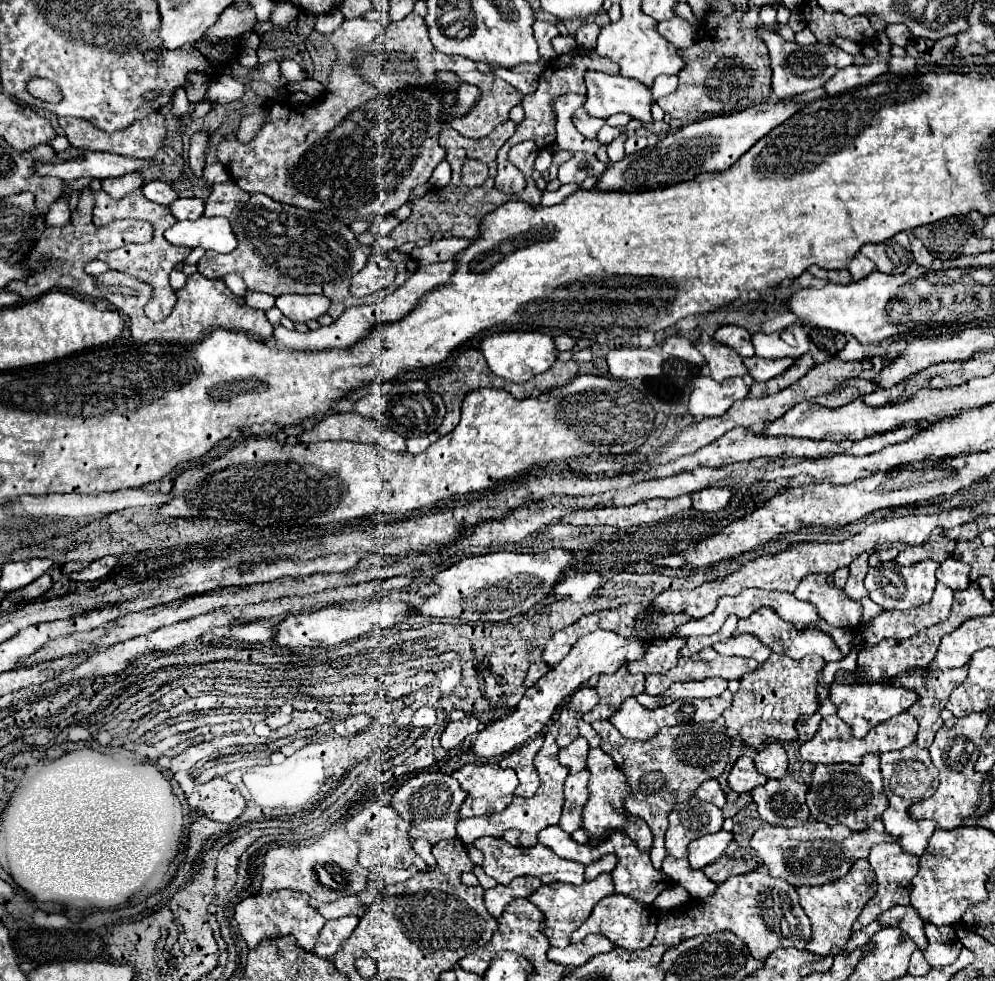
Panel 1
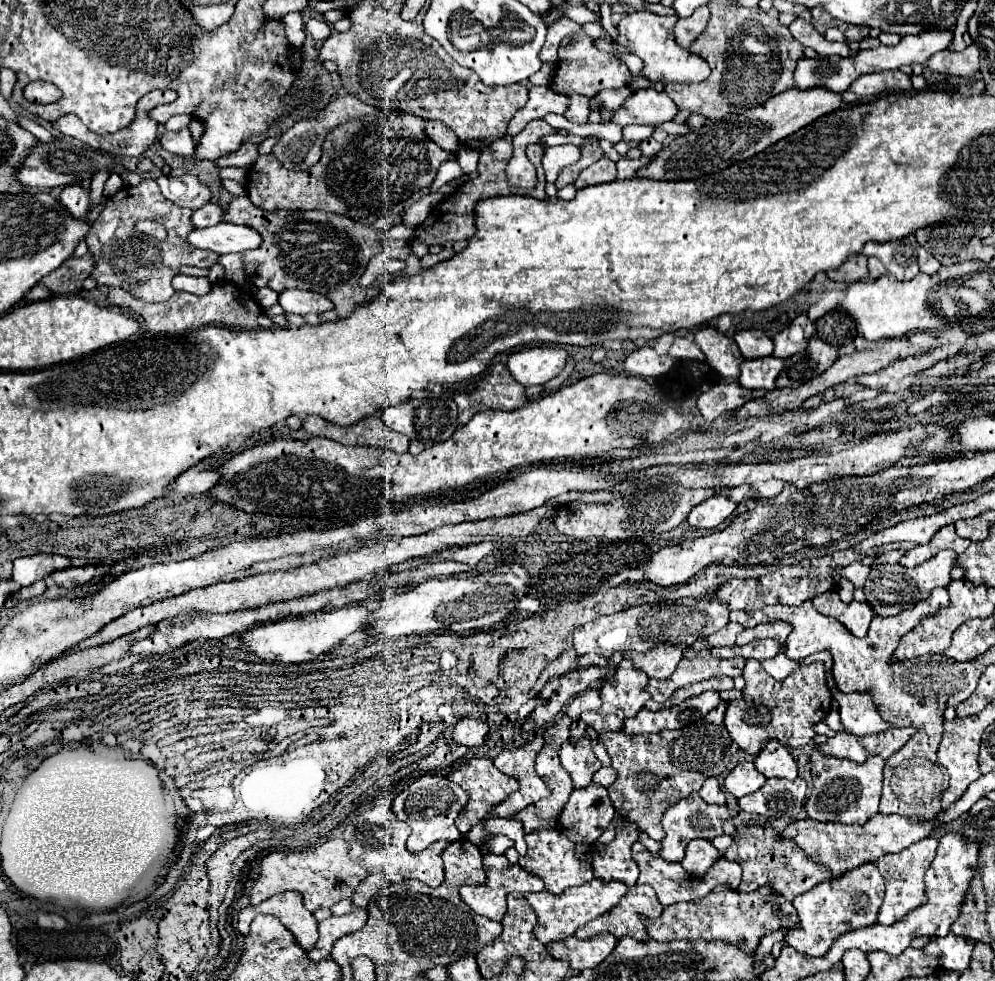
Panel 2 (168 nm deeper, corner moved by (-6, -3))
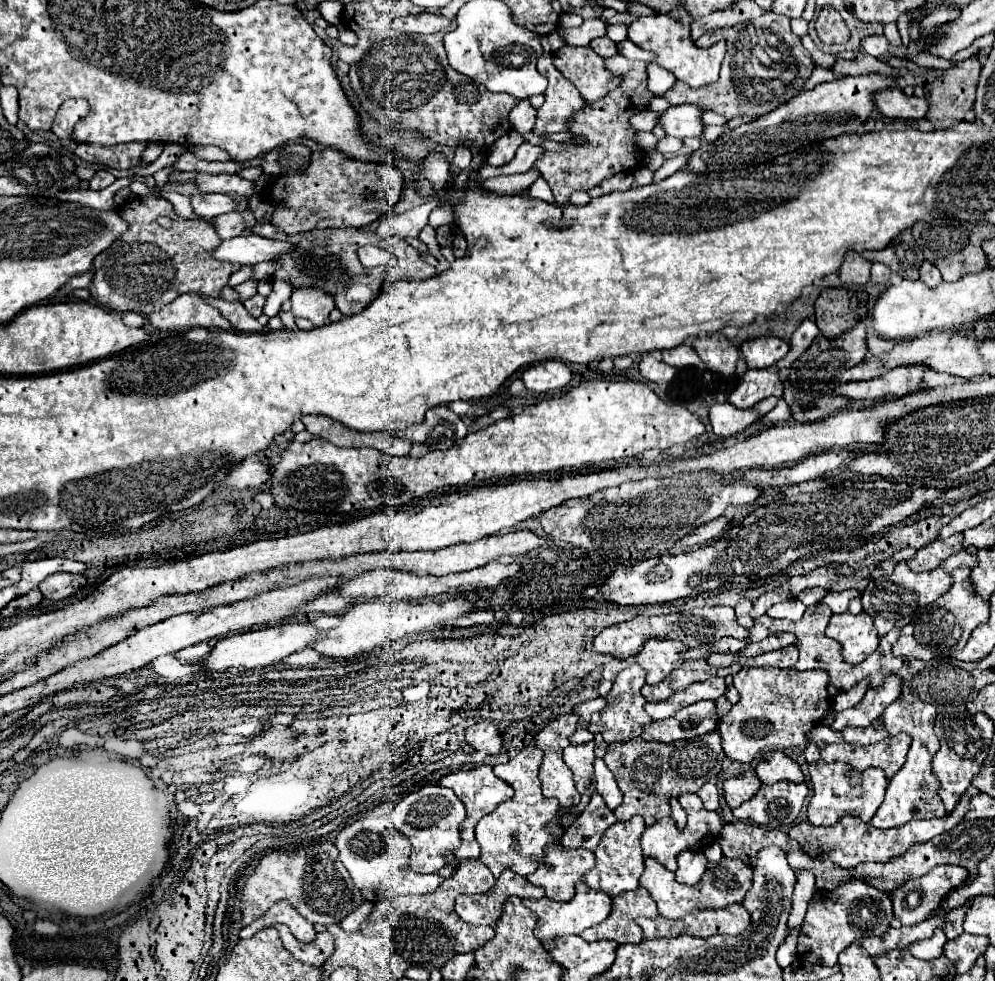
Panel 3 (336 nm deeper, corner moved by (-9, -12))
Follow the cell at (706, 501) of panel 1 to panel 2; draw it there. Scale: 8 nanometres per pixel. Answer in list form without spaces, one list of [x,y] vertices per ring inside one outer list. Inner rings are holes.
[[[715,494],[709,500],[705,500],[703,504],[695,506],[687,518],[687,522],[695,528],[715,528],[721,522],[725,522],[733,512],[735,512],[737,504],[733,500],[729,500],[729,496],[725,494]]]

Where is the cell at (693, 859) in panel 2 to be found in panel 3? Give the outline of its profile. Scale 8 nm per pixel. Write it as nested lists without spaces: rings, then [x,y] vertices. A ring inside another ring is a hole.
[[[688,849],[678,853],[678,869],[676,869],[676,881],[682,885],[694,885],[700,881],[700,877],[706,871],[708,859],[704,855],[704,851],[698,849]]]

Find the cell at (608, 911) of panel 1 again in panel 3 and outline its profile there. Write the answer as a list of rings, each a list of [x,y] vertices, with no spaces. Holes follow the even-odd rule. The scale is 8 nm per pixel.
[[[638,887],[636,891],[630,891],[630,893],[620,893],[618,897],[614,897],[610,917],[592,929],[586,929],[580,937],[584,941],[610,939],[620,945],[622,943],[640,943],[642,929],[634,923],[636,917],[658,917],[654,899],[642,887]]]

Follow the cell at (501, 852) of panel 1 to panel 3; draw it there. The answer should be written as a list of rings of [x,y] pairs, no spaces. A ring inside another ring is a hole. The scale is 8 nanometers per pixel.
[[[554,845],[546,849],[542,865],[526,879],[536,887],[542,887],[546,891],[546,897],[554,901],[570,901],[570,897],[574,897],[574,885],[582,881],[582,875],[592,867],[592,851]]]

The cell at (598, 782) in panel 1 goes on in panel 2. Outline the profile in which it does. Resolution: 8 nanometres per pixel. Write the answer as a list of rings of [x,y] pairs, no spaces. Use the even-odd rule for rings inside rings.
[[[601,766],[601,768],[595,772],[593,782],[608,788],[615,782],[615,778],[617,778],[617,772],[615,772],[611,766],[607,766],[607,768],[603,768],[603,766]]]

